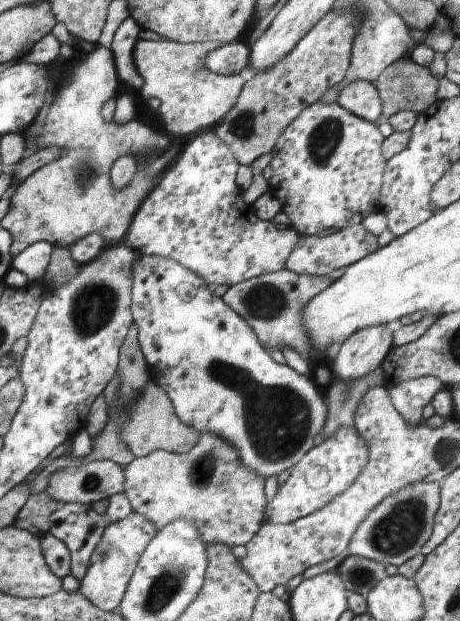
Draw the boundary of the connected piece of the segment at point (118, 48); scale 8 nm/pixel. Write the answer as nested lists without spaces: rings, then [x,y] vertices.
[[[128,16],[115,30],[110,48],[116,57],[118,76],[122,77],[125,86],[130,86],[136,90],[140,90],[144,84],[144,79],[138,74],[132,56],[134,46],[139,40],[140,30],[136,20],[132,16]]]

